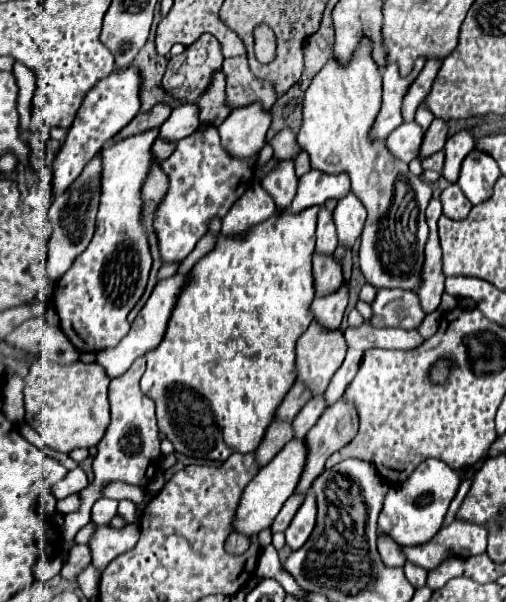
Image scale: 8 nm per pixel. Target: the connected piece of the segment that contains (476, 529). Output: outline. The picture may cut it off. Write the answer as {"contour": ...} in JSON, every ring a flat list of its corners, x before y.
{"contour":[[454,521,438,531,434,539,420,547,402,547,408,561,426,571,436,569,446,559,468,559,486,551,488,531,482,526]]}

